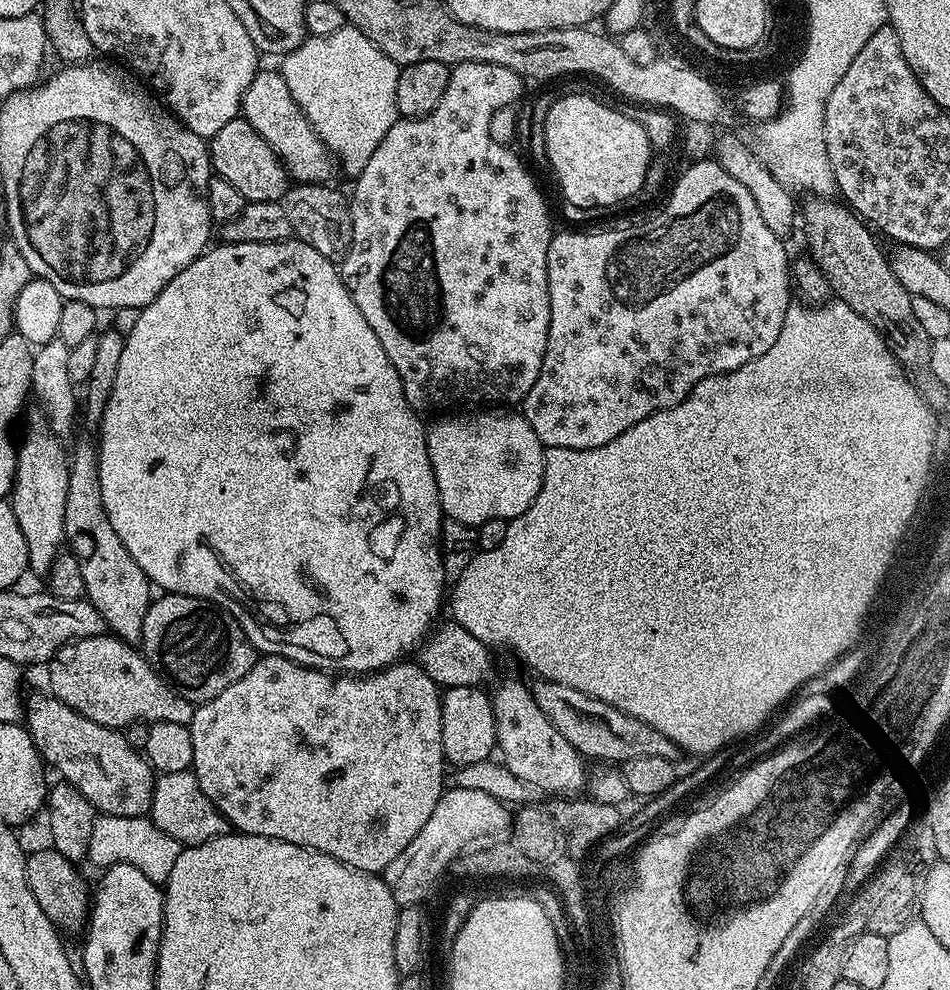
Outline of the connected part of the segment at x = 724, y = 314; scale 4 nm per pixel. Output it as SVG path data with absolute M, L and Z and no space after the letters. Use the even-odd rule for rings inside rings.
M715 159L697 160L687 166L689 168L672 188L668 205L657 216L641 224L632 224L629 228L608 228L605 232L557 231L553 235L546 254L550 290L550 330L546 338L546 354L542 358L538 382L530 386L530 394L526 394L522 402L524 418L533 427L544 448L586 450L606 446L606 442L618 438L618 434L630 430L630 426L642 422L642 418L651 412L678 406L678 402L685 400L695 384L702 382L702 378L738 370L738 366L746 366L746 362L758 358L758 354L766 354L766 350L778 342L786 310L794 300L794 272L790 260L788 264L785 241L776 236L766 222L762 222L762 214L758 214L758 205L754 203L750 190L746 190L738 178L730 178L730 174L726 174Z

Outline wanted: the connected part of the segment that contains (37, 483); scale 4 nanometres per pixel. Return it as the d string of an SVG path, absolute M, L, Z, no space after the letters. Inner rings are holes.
M35 411L27 413L28 429L24 432L24 441L21 439L16 449L16 480L12 484L10 503L14 518L18 518L18 530L22 530L22 538L26 538L28 567L44 578L51 572L52 563L61 556L66 544L63 523L69 453L60 445L63 444L61 437L53 434L43 411Z

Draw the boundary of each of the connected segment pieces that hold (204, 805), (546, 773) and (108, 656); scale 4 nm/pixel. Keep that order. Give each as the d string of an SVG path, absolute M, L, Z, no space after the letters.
M195 772L160 774L152 787L152 811L150 818L158 830L170 834L181 846L205 844L229 831L228 819L216 809L214 802L202 794Z
M508 680L497 692L493 691L491 697L496 719L496 746L510 774L518 774L522 782L544 794L579 793L576 791L585 787L590 774L587 767L584 769L585 757L570 746L570 742L558 734L550 718L542 714L538 702L534 702L531 687L520 680Z
M113 634L72 640L56 651L47 665L48 684L51 695L70 706L76 712L81 712L90 722L98 722L98 726L106 726L117 730L124 730L132 723L143 721L150 725L161 720L162 722L178 722L191 725L194 711L193 701L181 696L145 658L143 651L128 650L124 656L126 645L123 640Z

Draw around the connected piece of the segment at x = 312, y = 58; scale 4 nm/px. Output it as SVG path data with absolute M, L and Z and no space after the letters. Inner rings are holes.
M351 26L339 28L334 34L308 36L279 64L278 71L290 86L294 102L306 114L320 141L344 159L349 177L360 176L370 162L370 154L378 150L378 142L386 138L386 130L398 119L398 65L386 58L366 34Z

